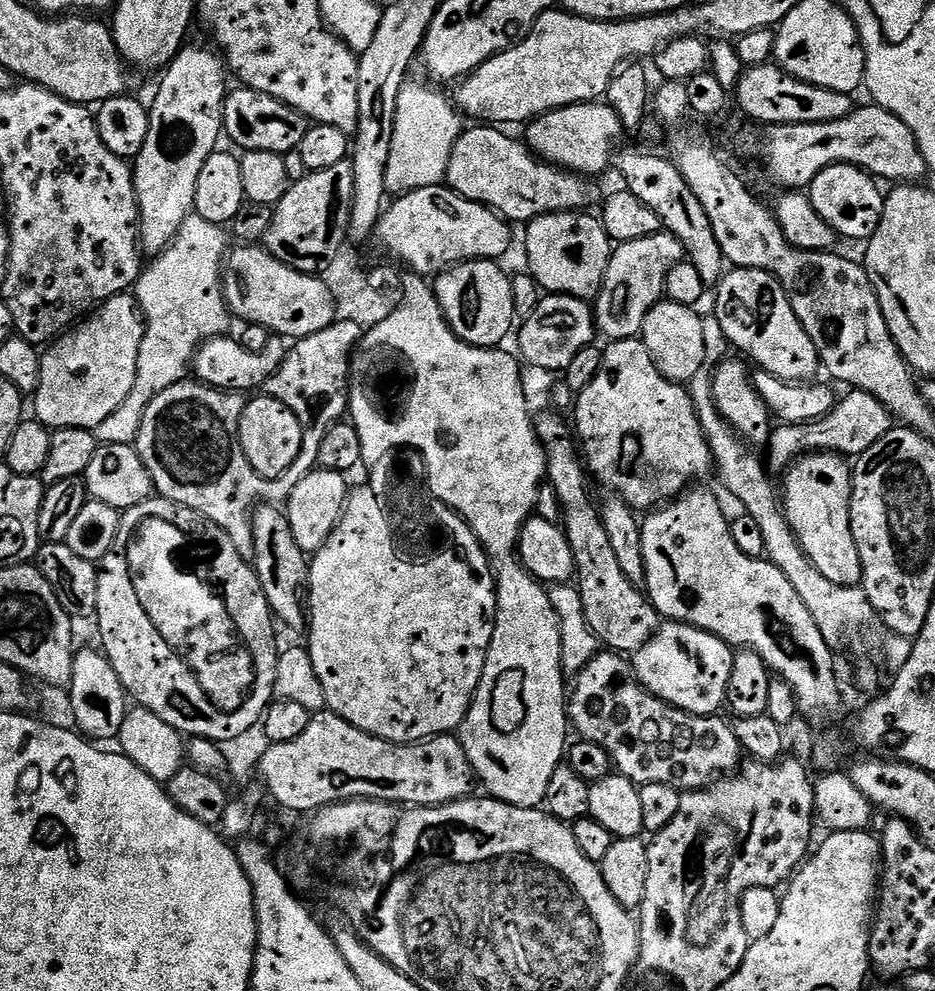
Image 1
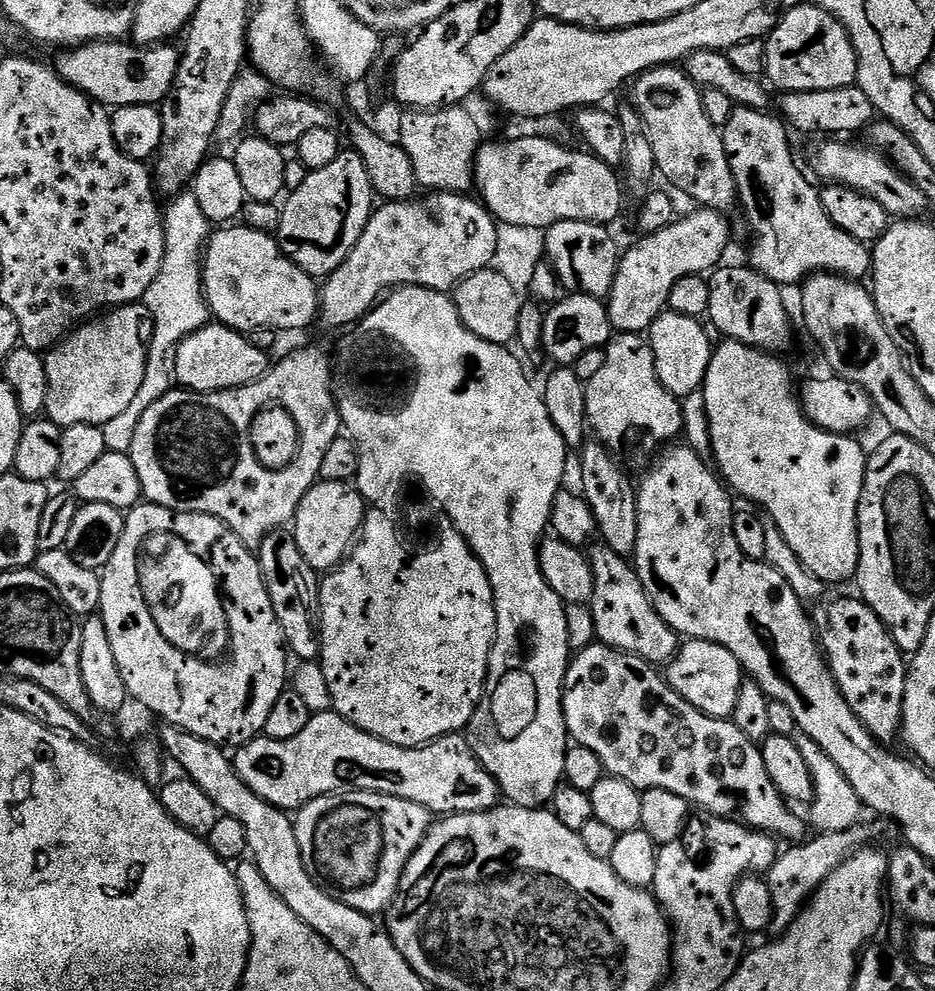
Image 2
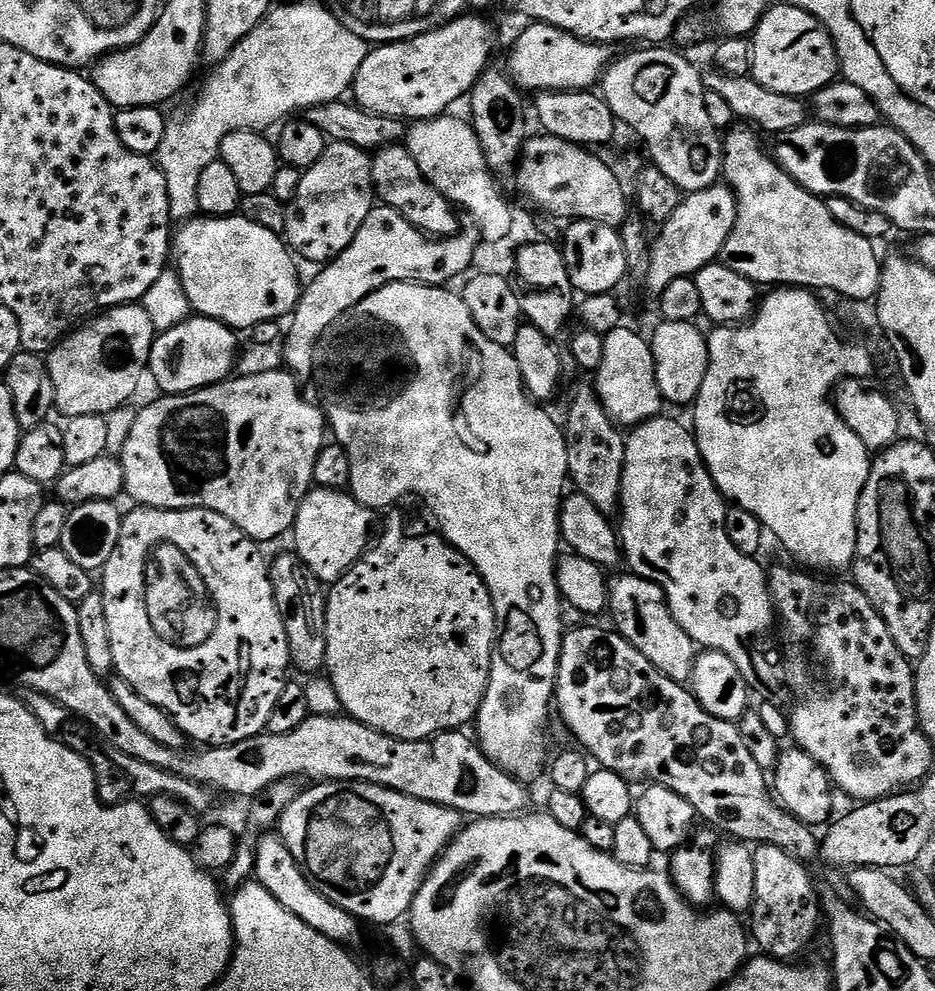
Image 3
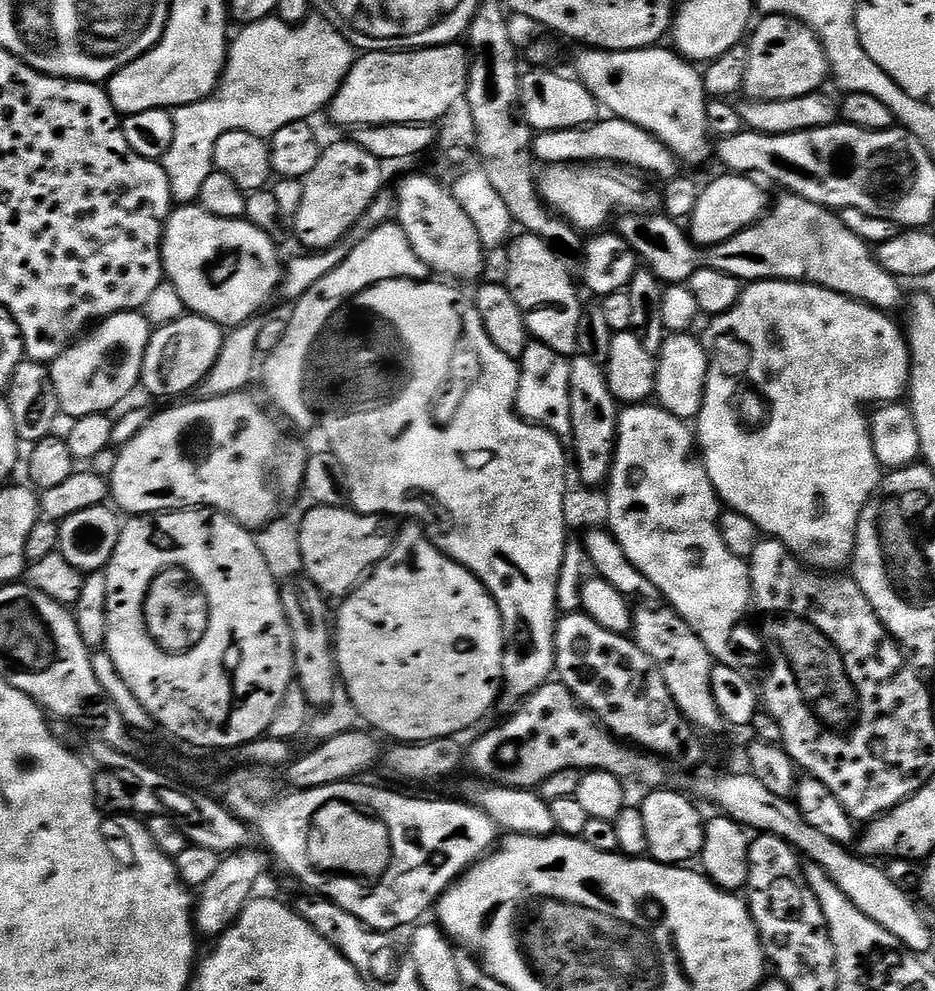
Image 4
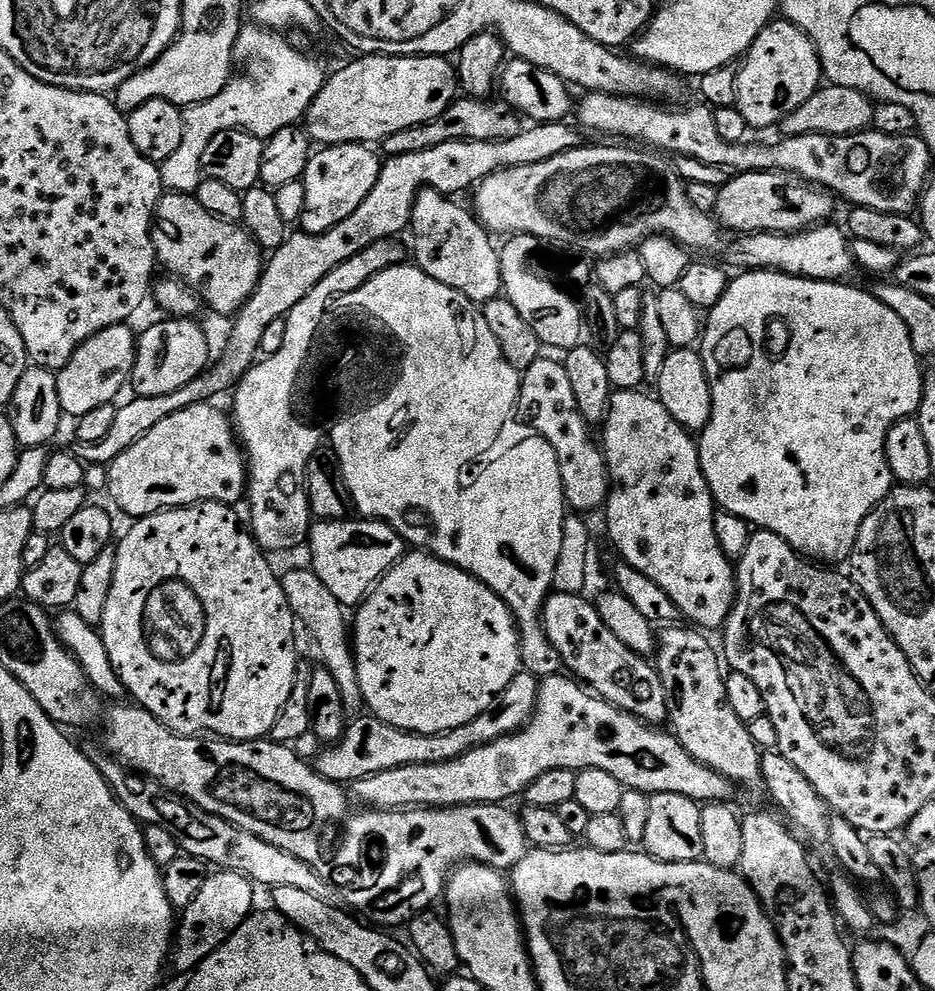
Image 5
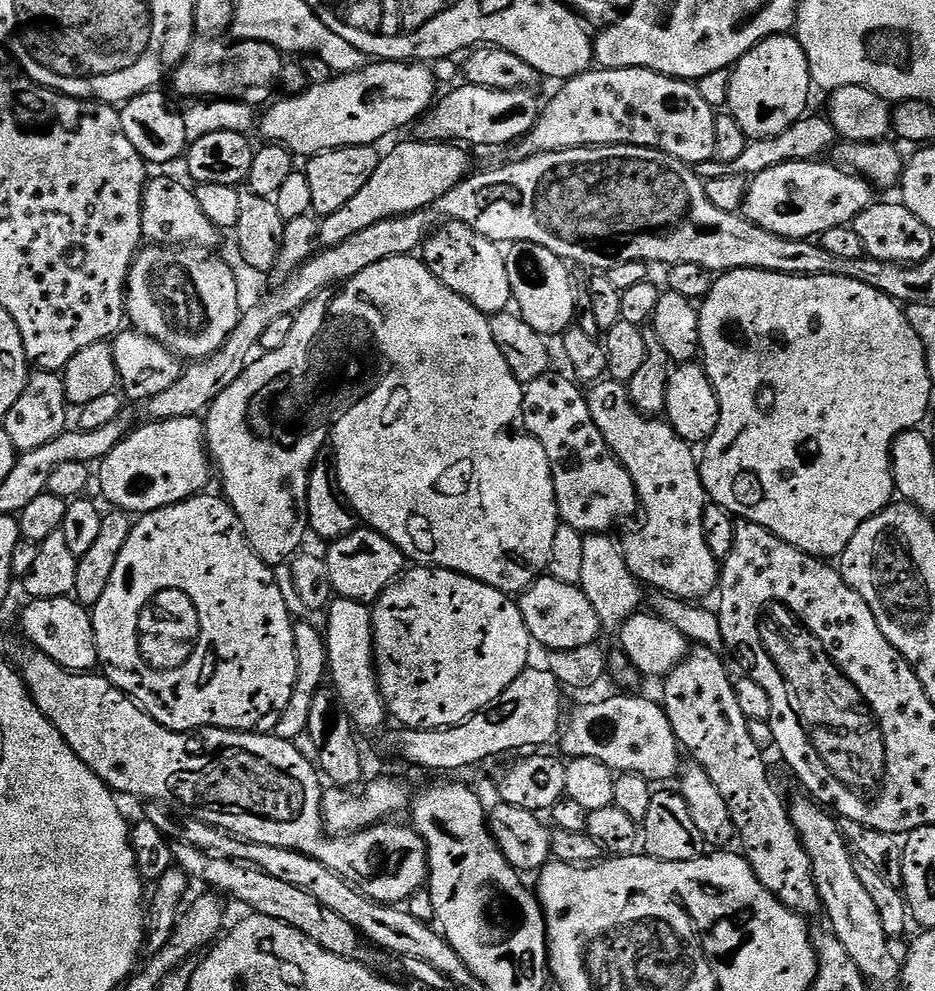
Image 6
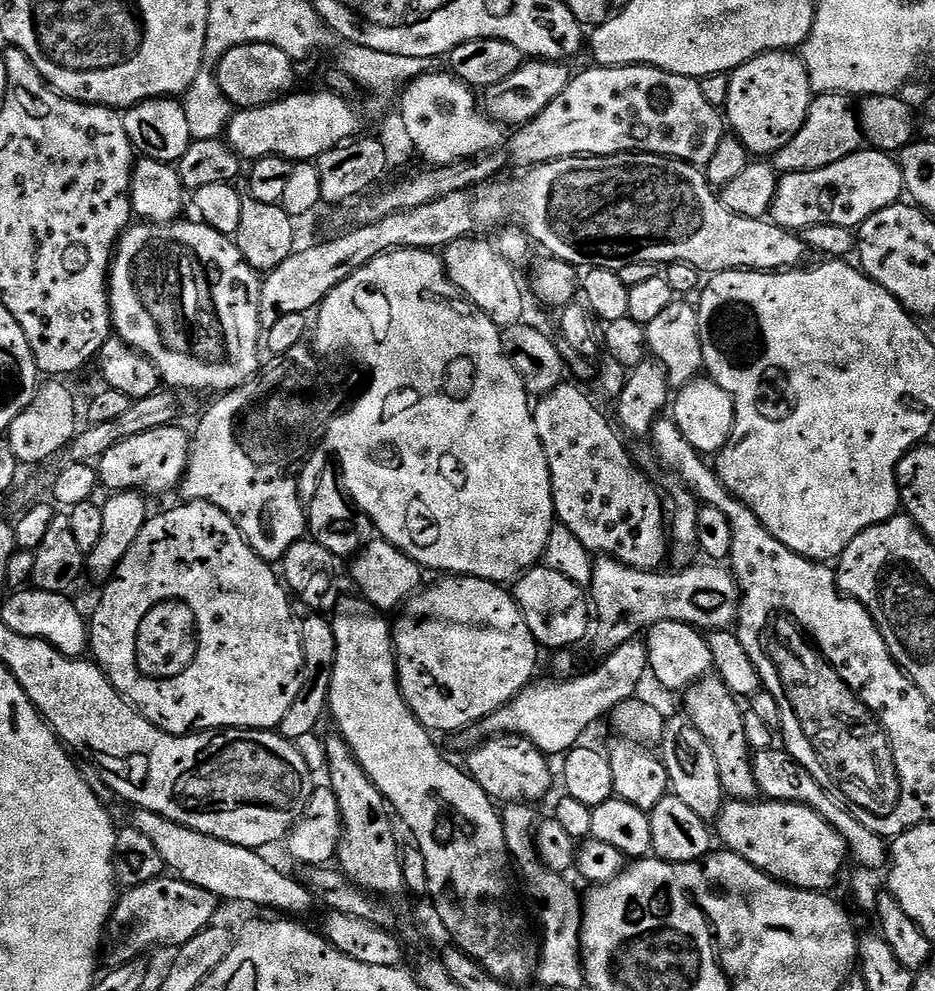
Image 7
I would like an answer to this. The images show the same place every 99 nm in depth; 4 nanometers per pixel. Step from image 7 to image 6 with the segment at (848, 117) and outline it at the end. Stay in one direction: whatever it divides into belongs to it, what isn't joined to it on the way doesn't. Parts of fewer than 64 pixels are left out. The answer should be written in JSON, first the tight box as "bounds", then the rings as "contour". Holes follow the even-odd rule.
{"bounds":[694,115,838,180],"contour":[[[805,115],[790,130],[778,134],[774,138],[765,140],[754,140],[748,142],[745,150],[738,158],[728,163],[721,163],[720,160],[713,158],[704,164],[695,165],[694,171],[701,180],[710,178],[722,178],[723,176],[747,176],[749,178],[762,174],[762,170],[770,170],[779,164],[786,162],[798,162],[799,160],[820,160],[824,155],[831,153],[838,137],[834,126],[828,121],[827,115],[812,116]]]}

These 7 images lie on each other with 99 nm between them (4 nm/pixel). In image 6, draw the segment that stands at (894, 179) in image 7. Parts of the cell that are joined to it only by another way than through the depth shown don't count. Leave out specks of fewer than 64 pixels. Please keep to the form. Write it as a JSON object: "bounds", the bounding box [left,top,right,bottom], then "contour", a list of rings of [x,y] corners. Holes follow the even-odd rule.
{"bounds":[742,160,874,240],"contour":[[[799,160],[762,170],[762,174],[751,177],[742,212],[767,232],[791,240],[812,240],[826,230],[834,230],[834,226],[851,225],[862,210],[874,203],[872,195],[872,185],[861,176],[844,172],[831,162]]]}

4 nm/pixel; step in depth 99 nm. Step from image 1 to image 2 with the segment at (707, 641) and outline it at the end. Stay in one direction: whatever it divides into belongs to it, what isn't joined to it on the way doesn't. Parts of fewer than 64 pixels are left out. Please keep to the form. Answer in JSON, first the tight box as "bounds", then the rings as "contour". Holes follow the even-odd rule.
{"bounds":[666,639,742,720],"contour":[[[685,639],[679,645],[676,655],[666,665],[666,679],[668,685],[683,700],[690,702],[708,716],[726,720],[731,717],[734,702],[738,700],[742,669],[738,658],[734,658],[734,654],[730,654],[730,650],[726,650],[714,642]]]}

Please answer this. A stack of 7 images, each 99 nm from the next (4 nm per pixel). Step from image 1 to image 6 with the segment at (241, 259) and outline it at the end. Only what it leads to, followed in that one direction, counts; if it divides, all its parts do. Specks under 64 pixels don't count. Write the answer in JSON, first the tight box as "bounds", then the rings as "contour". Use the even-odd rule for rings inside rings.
{"bounds":[142,175,218,250],"contour":[[[156,175],[145,184],[142,206],[144,240],[156,246],[199,246],[205,250],[215,249],[218,229],[210,222],[210,218],[206,218],[206,214],[202,214],[202,206],[198,206],[195,191],[187,183],[184,184],[179,184],[168,176]]]}

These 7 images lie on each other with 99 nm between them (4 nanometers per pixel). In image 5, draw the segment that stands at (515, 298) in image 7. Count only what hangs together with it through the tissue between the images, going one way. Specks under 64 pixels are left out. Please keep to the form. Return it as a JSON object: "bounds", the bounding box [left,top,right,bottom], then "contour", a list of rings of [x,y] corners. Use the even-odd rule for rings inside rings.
{"bounds":[412,188,504,306],"contour":[[[423,188],[412,207],[412,248],[416,251],[415,267],[420,268],[430,278],[442,282],[442,286],[450,286],[450,290],[458,290],[466,298],[470,298],[478,306],[487,300],[497,299],[501,295],[504,283],[500,273],[500,254],[497,245],[492,245],[493,237],[487,228],[476,219],[471,211],[468,212],[457,201],[446,198],[444,193],[436,192],[433,188]]]}

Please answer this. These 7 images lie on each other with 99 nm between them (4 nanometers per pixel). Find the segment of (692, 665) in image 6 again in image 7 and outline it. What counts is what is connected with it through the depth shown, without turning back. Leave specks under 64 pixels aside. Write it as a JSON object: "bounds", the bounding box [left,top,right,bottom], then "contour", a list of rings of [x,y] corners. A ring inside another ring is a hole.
{"bounds":[683,674,760,801],"contour":[[[709,674],[704,679],[693,684],[683,693],[683,715],[702,734],[706,746],[714,754],[714,762],[718,764],[718,778],[722,782],[725,793],[737,800],[755,801],[760,796],[758,786],[754,782],[754,772],[750,759],[750,749],[746,742],[746,728],[744,726],[744,712],[739,708],[737,697],[732,695],[719,676]]]}

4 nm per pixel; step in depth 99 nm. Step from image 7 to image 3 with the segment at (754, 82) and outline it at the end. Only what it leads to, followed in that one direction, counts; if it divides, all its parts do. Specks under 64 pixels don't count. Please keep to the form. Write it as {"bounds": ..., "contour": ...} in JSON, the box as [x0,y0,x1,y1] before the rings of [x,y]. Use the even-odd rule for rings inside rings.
{"bounds":[750,2,840,98],"contour":[[[786,2],[773,3],[769,7],[750,39],[752,41],[752,70],[750,75],[753,80],[766,86],[766,90],[774,90],[774,94],[811,98],[818,90],[833,83],[840,72],[840,59],[824,23],[811,16],[806,10],[795,8]]]}

